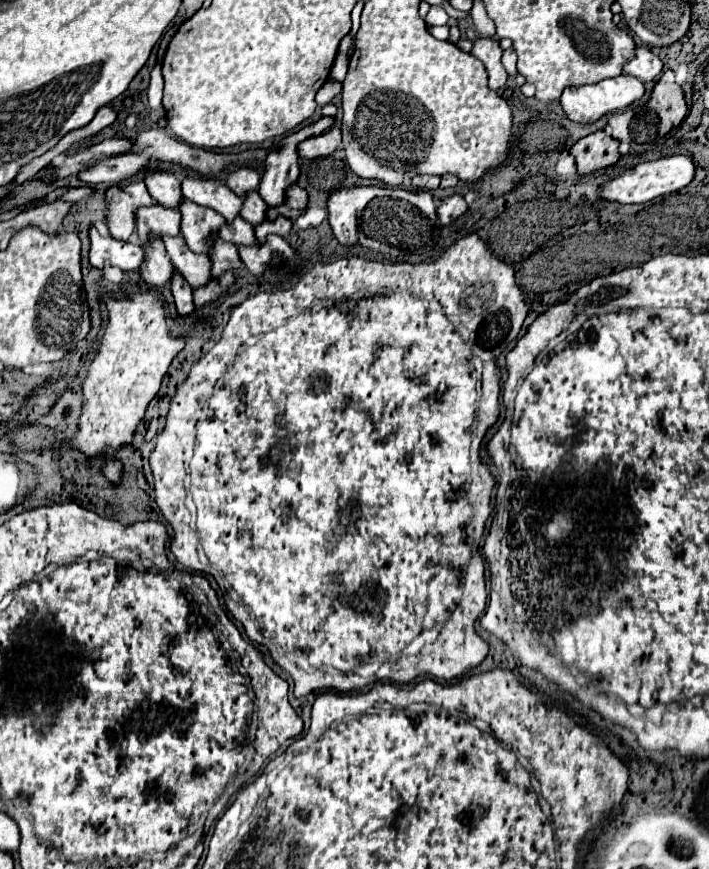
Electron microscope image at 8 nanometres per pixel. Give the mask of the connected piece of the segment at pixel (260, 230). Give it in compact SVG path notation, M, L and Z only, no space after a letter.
M278 217L276 221L264 221L262 225L256 225L256 237L260 243L266 243L268 235L282 235L288 237L292 233L292 221L286 217Z

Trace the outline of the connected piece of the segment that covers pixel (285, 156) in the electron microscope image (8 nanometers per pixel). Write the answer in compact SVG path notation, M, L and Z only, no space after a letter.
M322 117L316 123L296 131L294 135L286 137L280 145L278 151L272 151L266 157L266 171L262 177L262 183L258 187L258 193L262 199L266 199L268 207L278 207L286 201L286 187L292 187L298 183L300 169L298 169L298 153L296 145L304 139L310 139L314 135L320 135L328 131L334 125L334 117Z

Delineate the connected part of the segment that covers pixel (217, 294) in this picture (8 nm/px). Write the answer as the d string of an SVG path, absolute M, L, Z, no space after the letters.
M212 279L206 287L194 289L194 305L196 305L198 309L202 309L204 305L208 305L208 303L220 299L222 295L224 295L224 293L222 293L222 289L220 289L220 283Z

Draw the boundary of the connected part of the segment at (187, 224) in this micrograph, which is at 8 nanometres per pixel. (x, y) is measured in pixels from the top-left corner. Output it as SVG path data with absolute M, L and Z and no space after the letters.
M188 199L182 201L180 213L182 213L182 235L186 239L186 245L194 253L208 255L210 243L214 243L224 223L222 215L218 215L212 209L200 207Z

